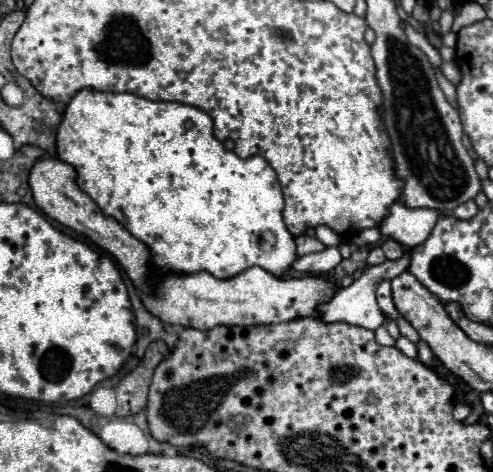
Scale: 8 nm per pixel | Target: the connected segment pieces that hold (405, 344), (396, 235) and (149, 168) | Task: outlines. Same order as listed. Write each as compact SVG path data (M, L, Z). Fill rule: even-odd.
M401 336L399 340L397 340L397 344L395 344L405 356L409 356L409 358L413 358L413 360L419 360L419 354L417 354L417 346L413 346L413 342L411 340L407 340L405 336Z
M395 202L389 208L389 214L381 220L379 232L383 238L393 238L407 248L415 248L433 230L439 212L427 208L407 208L401 202Z
M79 90L71 102L67 104L63 112L63 120L57 128L57 158L61 162L67 162L75 168L77 172L77 186L97 202L101 212L105 216L115 218L121 226L125 226L137 240L149 246L151 250L151 260L153 268L161 274L165 272L181 272L181 274L191 274L191 272L209 272L215 278L231 278L251 266L261 266L263 270L271 274L285 274L293 260L297 258L295 252L295 238L289 234L289 230L283 224L281 210L283 210L283 192L281 184L277 180L275 170L267 164L263 156L251 156L249 160L241 160L235 152L227 150L215 136L213 136L213 120L207 116L207 112L179 104L179 102L153 102L137 94L117 94L117 92L99 92L99 90Z

